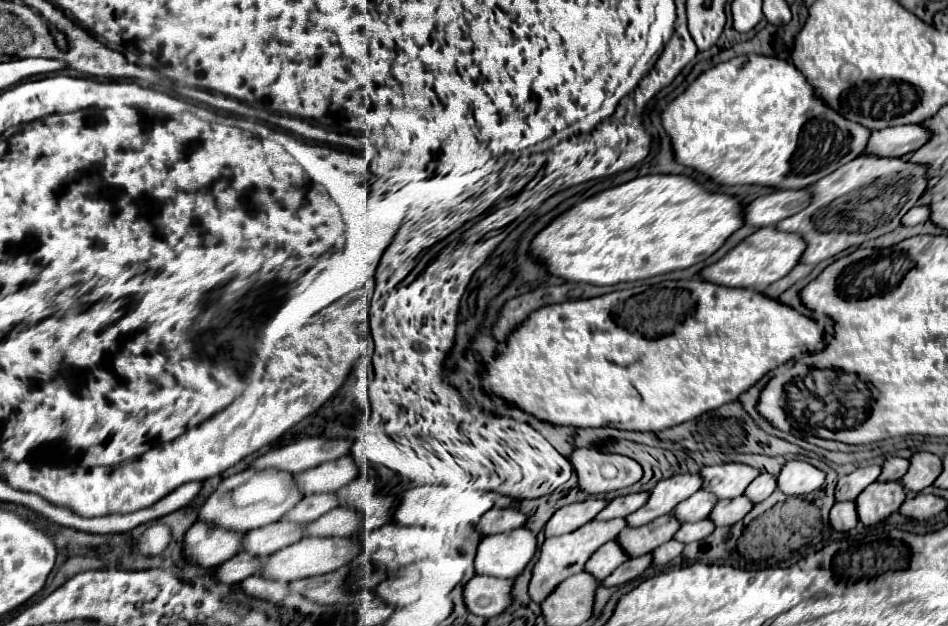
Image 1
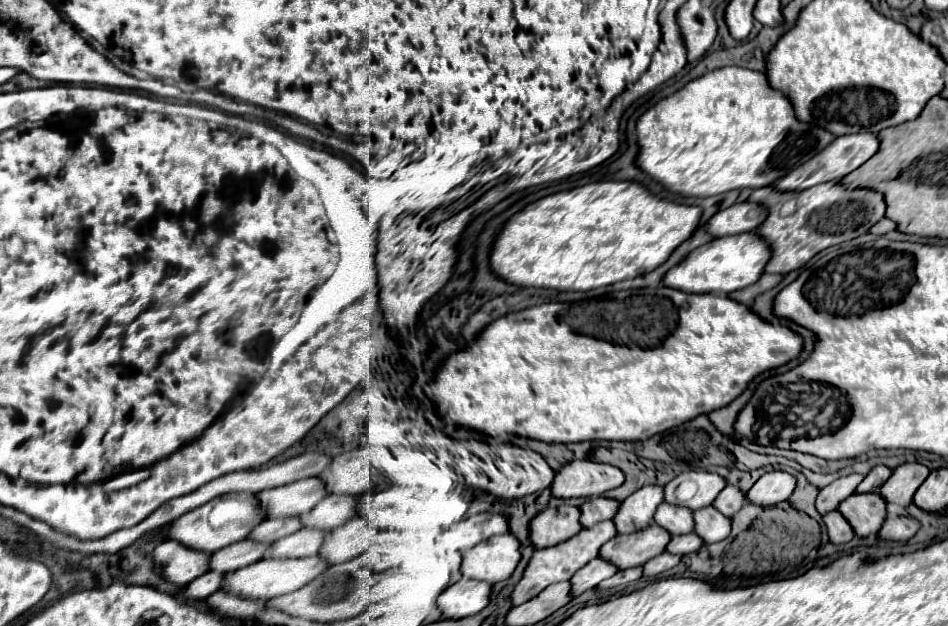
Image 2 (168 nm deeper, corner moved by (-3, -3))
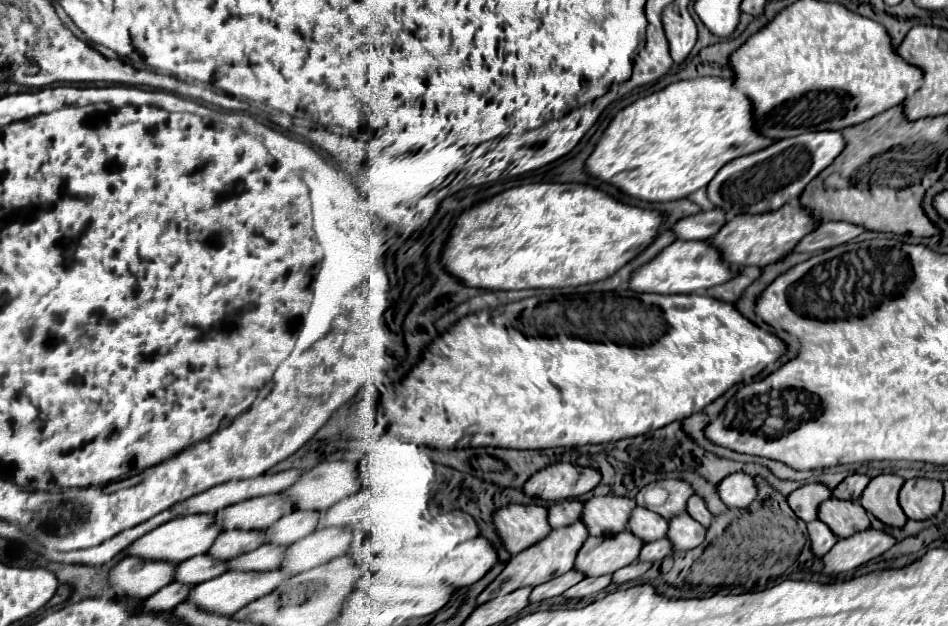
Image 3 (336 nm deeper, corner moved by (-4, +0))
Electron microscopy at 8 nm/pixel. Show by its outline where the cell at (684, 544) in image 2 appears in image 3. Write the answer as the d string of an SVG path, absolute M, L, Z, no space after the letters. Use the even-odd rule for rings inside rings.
M662 538L662 540L646 544L644 550L640 550L638 562L660 562L662 558L666 558L670 554L672 554L672 544L668 538Z

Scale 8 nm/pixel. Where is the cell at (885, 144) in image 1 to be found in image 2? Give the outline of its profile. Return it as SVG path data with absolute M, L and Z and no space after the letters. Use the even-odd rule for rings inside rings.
M855 133L855 135L837 137L837 141L817 157L817 163L809 163L809 155L803 157L801 163L773 187L781 189L781 191L797 191L797 189L807 189L807 187L813 187L813 185L819 185L819 183L825 183L825 181L841 179L841 177L845 177L845 173L851 173L851 171L859 169L859 165L869 161L877 151L879 151L879 137L877 135Z

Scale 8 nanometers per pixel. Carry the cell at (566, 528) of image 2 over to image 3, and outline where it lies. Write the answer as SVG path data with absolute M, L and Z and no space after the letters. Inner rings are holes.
M506 504L492 514L492 524L510 554L518 554L542 540L552 528L548 526L546 508L530 504Z

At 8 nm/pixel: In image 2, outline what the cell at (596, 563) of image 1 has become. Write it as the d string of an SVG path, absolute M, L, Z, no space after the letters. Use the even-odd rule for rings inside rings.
M595 557L595 561L589 561L583 569L579 569L579 573L575 573L571 577L571 593L573 595L581 595L587 589L597 587L603 579L609 579L617 573L619 569L615 569L615 565L611 565L609 561L603 561L601 557Z

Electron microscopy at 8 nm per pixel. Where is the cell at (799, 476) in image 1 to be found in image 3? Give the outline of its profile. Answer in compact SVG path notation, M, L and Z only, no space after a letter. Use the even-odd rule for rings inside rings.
M742 472L722 478L716 484L716 492L728 508L746 508L756 498L756 486L752 476Z

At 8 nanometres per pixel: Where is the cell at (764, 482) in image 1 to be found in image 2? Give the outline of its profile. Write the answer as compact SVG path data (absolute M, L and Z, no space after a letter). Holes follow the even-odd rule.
M727 485L727 489L723 489L723 491L719 493L719 497L715 499L713 505L715 505L721 513L733 517L745 503L747 503L747 491L743 491L743 489L737 487L737 485Z

